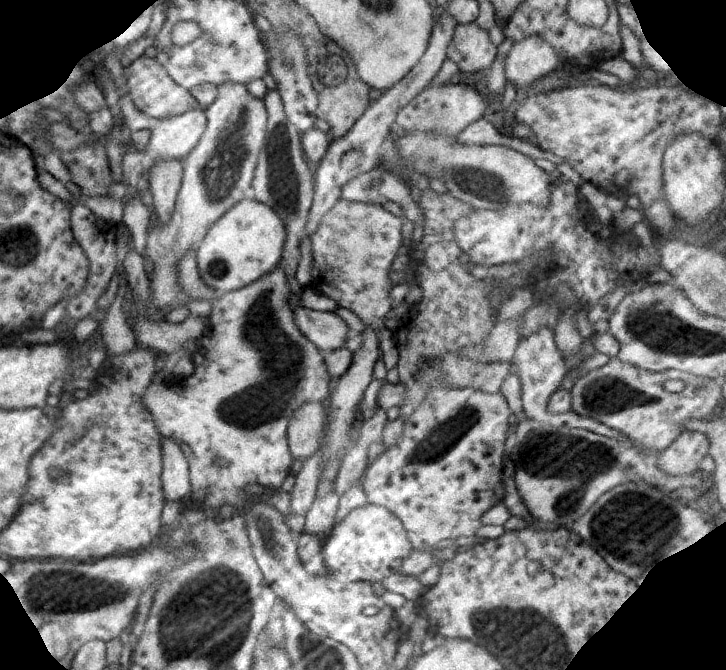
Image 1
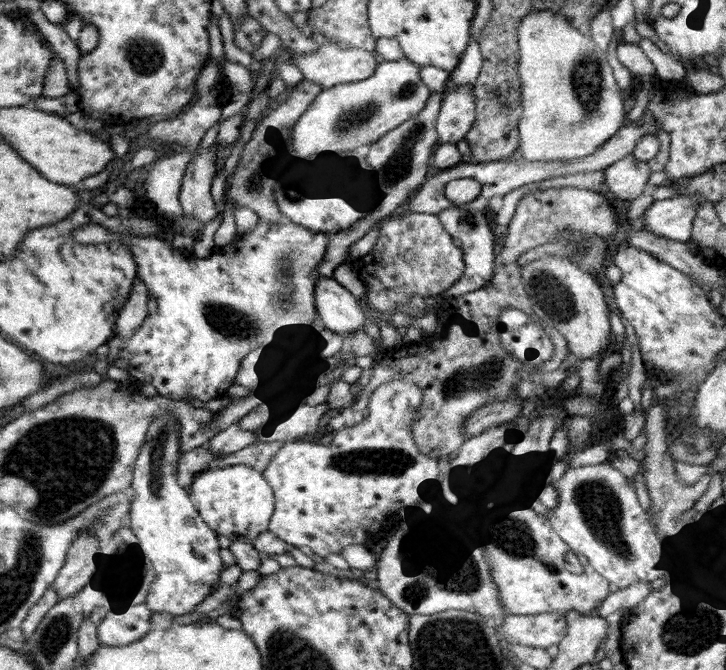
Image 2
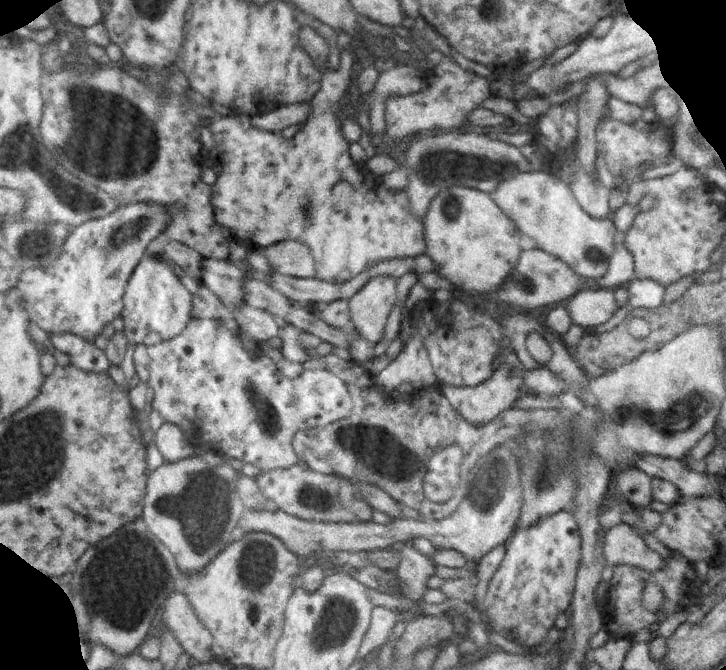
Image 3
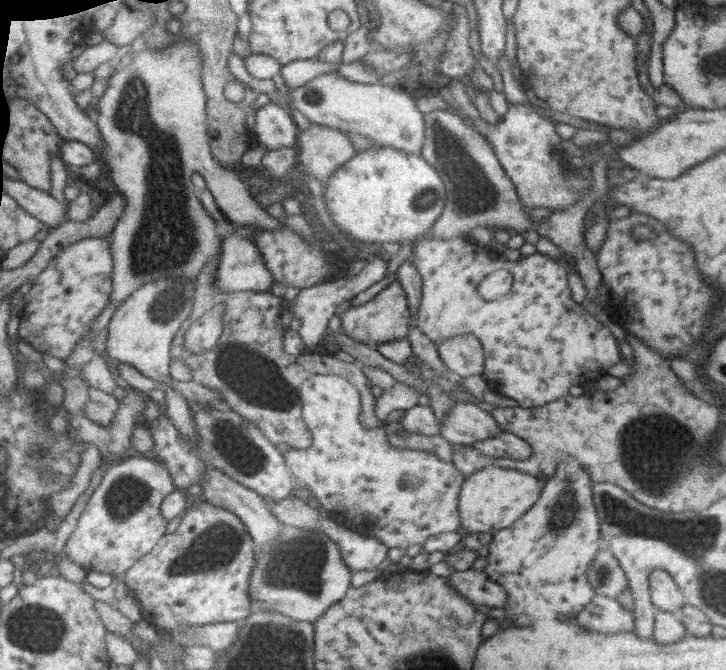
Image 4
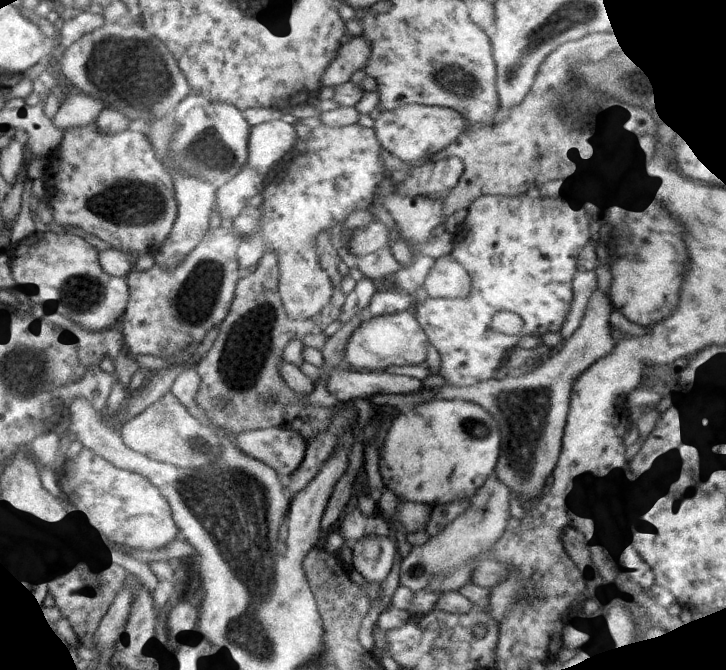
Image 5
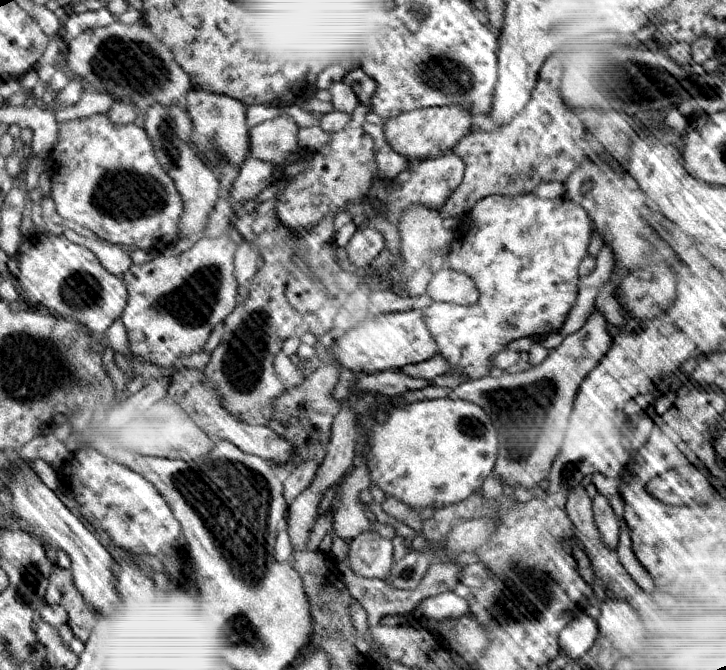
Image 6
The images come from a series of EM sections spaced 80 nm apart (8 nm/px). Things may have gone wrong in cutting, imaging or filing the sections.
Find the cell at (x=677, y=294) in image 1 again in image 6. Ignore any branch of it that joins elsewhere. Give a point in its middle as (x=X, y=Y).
(x=69, y=278)

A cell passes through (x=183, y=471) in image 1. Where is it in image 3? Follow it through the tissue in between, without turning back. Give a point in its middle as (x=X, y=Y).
(x=277, y=122)

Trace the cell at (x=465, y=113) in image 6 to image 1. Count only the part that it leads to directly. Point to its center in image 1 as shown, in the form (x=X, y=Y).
(x=371, y=543)

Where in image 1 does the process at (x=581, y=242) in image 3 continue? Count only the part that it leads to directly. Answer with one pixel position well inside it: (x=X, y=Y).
(x=220, y=168)

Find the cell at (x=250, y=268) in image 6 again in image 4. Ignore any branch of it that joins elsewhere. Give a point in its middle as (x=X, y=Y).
(x=402, y=496)

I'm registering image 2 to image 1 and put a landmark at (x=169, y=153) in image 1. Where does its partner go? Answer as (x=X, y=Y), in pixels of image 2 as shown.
(x=324, y=72)

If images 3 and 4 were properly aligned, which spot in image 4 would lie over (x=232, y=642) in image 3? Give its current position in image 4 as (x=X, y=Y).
(x=160, y=601)

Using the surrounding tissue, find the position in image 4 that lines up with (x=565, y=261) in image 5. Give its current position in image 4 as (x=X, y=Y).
(x=576, y=314)

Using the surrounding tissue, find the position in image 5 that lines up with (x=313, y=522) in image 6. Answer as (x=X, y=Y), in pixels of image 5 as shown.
(x=315, y=523)

